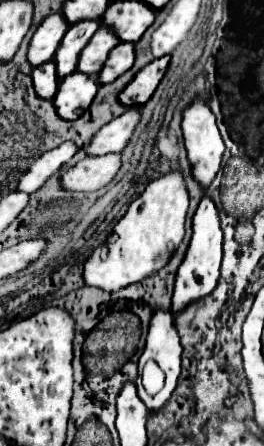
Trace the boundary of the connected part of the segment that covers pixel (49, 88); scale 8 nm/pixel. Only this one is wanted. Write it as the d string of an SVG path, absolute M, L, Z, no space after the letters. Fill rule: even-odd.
M48 61L44 65L34 67L32 71L32 81L38 97L42 99L52 99L58 91L58 77L56 77L56 63Z

